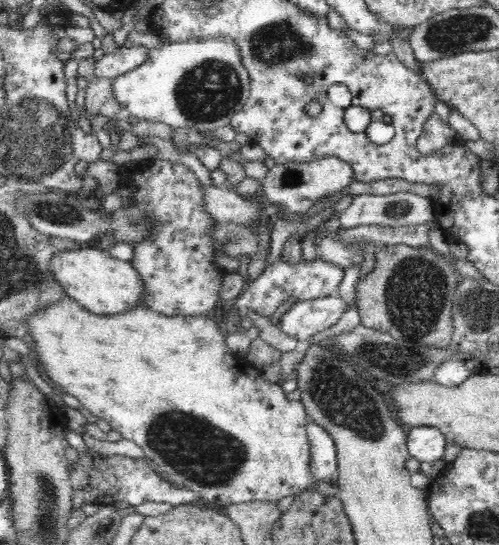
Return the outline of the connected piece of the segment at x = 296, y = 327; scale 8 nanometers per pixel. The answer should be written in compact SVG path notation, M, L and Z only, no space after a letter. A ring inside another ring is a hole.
M339 294L303 300L293 303L293 306L281 315L280 329L294 336L303 345L313 334L331 328L347 310L347 303Z

